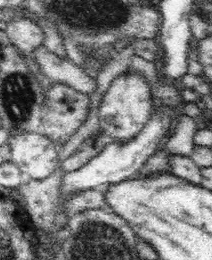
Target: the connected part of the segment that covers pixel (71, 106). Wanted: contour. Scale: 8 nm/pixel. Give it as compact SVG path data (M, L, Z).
M53 83L45 97L42 132L57 145L72 136L88 114L90 98L65 84Z

